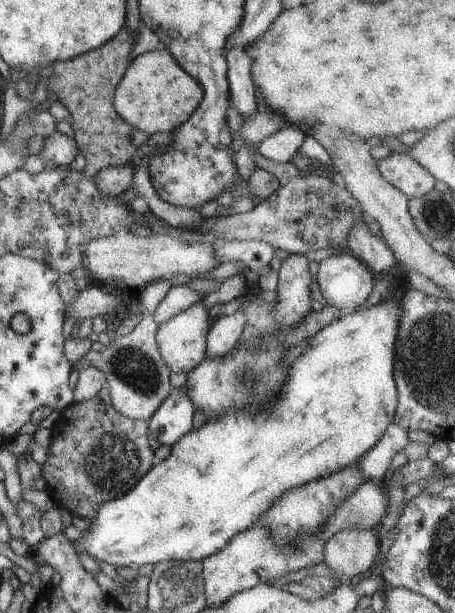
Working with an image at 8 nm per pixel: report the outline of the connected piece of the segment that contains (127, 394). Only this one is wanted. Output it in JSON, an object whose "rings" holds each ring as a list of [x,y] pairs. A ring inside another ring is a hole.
{"rings":[[[166,276],[141,289],[138,295],[143,304],[143,317],[139,324],[130,333],[112,338],[104,350],[90,350],[75,363],[81,364],[82,369],[85,366],[96,367],[106,374],[111,404],[126,418],[148,421],[173,388],[170,384],[171,370],[163,361],[157,345],[156,331],[159,325],[154,320],[155,308],[171,287],[170,278]]]}

